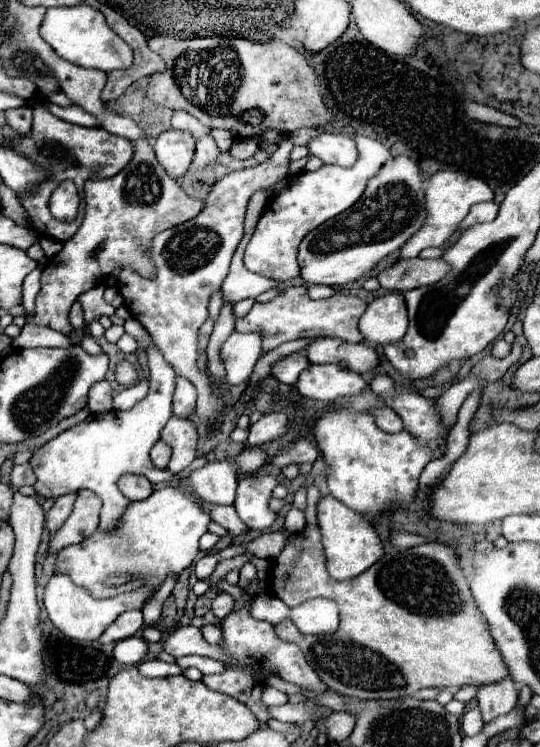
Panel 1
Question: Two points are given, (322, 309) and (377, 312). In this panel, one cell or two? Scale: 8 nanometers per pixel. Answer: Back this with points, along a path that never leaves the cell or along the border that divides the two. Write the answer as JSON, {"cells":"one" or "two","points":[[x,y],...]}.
{"cells":"two","points":[[364,341],[363,335],[359,330],[358,323],[361,319],[361,316],[365,313],[365,310],[368,308],[368,302]]}

